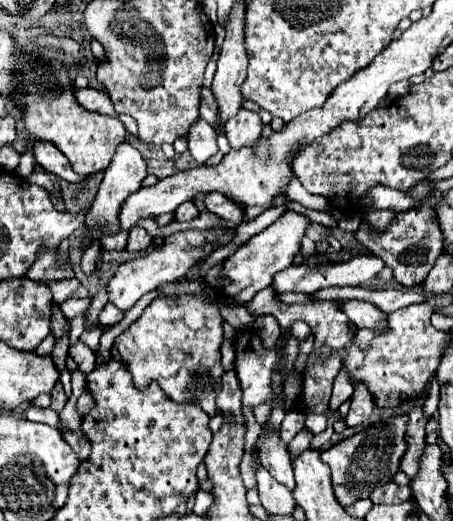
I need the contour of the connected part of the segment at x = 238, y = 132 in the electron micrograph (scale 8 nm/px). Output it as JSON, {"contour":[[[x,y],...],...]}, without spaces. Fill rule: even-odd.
{"contour":[[[239,109],[239,113],[225,123],[225,137],[229,139],[231,149],[255,147],[257,139],[261,137],[261,131],[261,117],[247,109]]]}

